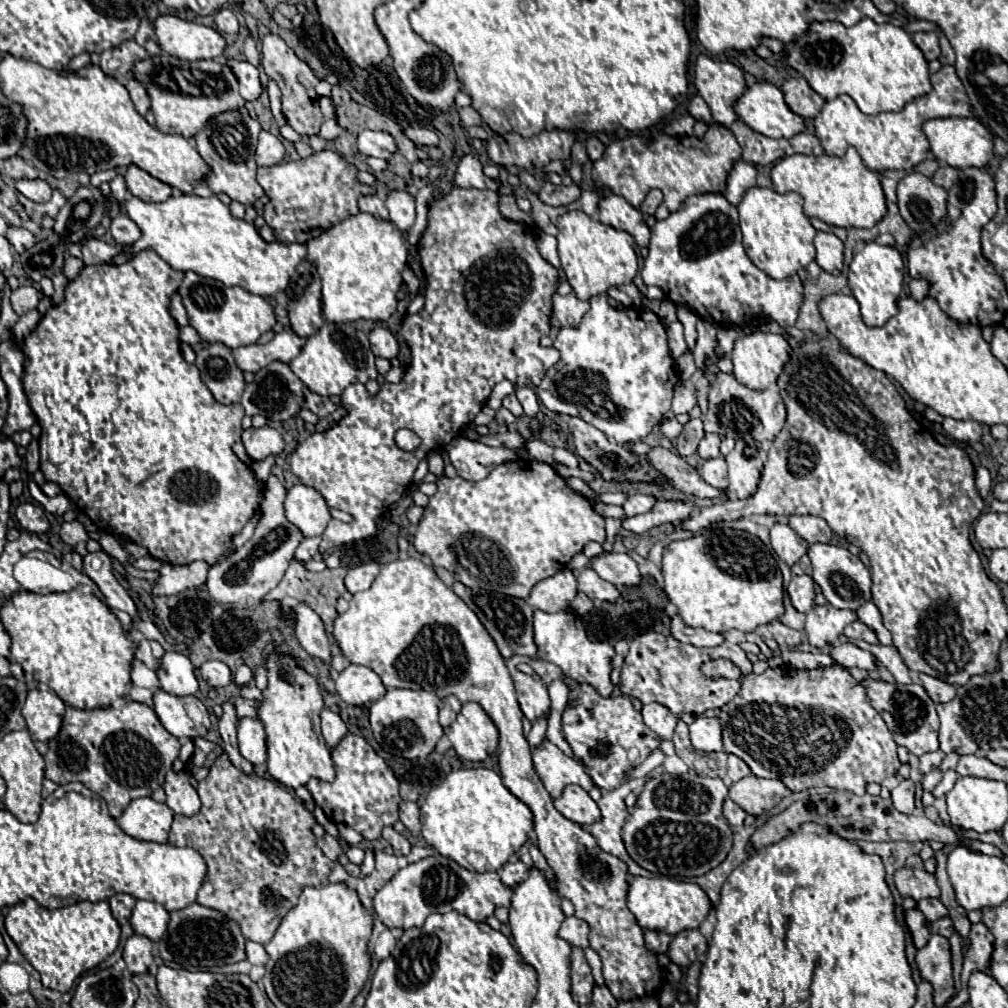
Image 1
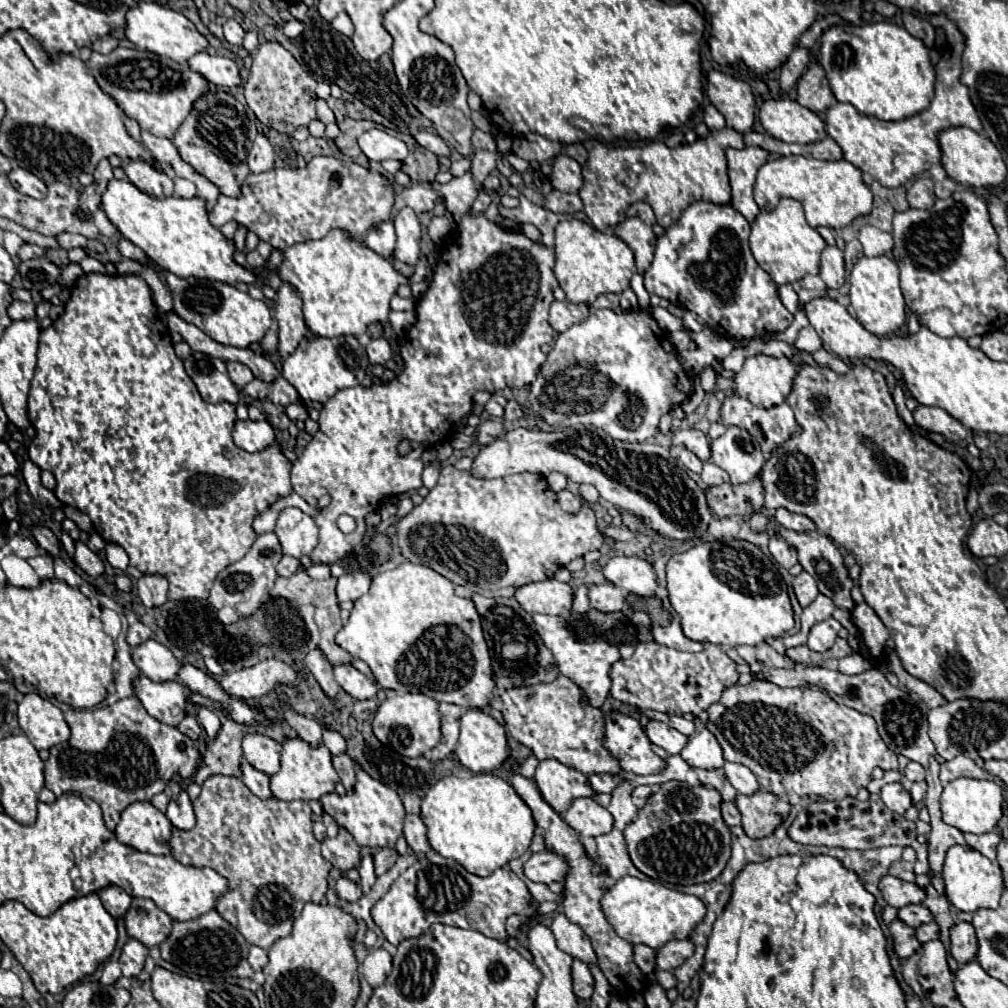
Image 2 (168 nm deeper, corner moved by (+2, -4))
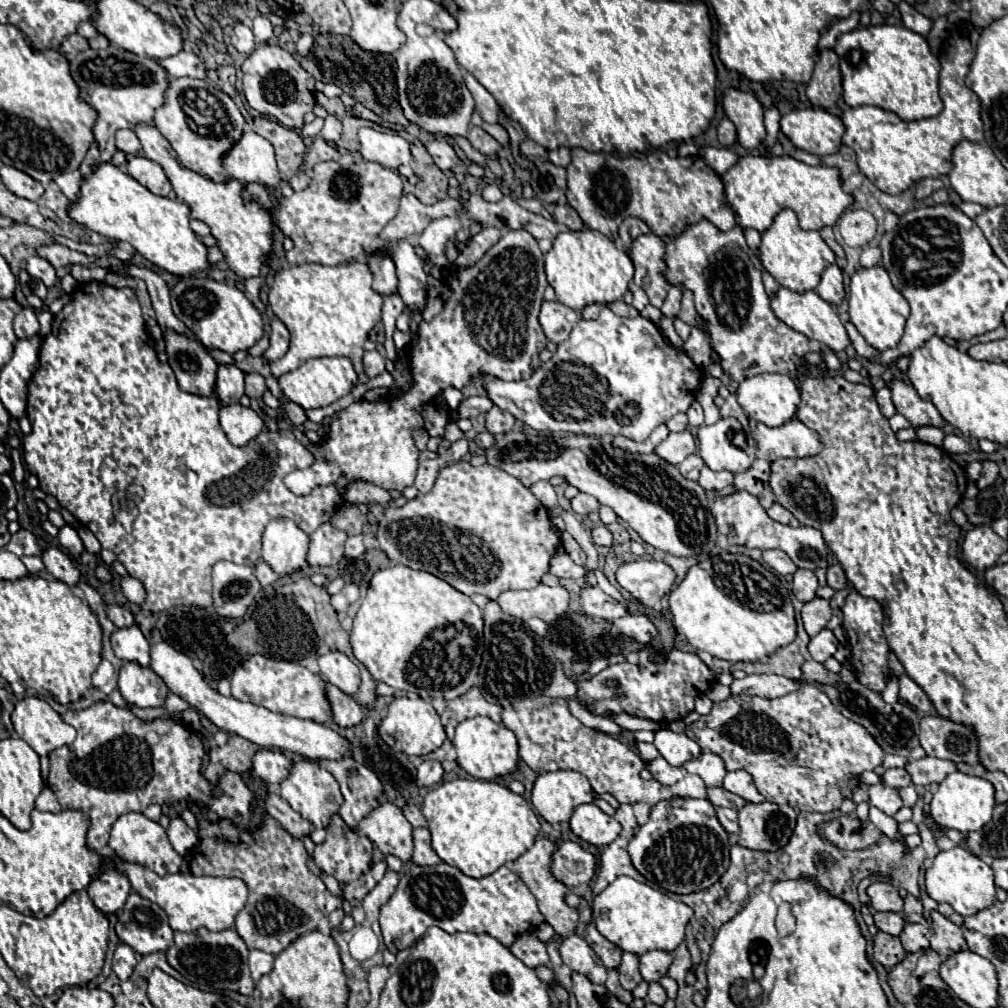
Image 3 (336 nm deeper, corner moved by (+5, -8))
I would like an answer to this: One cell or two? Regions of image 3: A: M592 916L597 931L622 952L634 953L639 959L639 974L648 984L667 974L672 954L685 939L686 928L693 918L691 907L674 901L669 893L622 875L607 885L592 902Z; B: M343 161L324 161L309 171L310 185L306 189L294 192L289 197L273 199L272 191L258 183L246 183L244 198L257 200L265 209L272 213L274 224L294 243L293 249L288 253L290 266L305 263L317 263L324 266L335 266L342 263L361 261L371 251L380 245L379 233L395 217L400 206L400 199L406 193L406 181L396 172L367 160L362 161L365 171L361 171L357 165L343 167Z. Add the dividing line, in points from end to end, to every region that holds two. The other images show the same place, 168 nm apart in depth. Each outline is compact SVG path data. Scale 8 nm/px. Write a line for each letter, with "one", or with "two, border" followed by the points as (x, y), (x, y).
A: two, border (671, 952), (654, 949), (643, 952), (638, 956)
B: one

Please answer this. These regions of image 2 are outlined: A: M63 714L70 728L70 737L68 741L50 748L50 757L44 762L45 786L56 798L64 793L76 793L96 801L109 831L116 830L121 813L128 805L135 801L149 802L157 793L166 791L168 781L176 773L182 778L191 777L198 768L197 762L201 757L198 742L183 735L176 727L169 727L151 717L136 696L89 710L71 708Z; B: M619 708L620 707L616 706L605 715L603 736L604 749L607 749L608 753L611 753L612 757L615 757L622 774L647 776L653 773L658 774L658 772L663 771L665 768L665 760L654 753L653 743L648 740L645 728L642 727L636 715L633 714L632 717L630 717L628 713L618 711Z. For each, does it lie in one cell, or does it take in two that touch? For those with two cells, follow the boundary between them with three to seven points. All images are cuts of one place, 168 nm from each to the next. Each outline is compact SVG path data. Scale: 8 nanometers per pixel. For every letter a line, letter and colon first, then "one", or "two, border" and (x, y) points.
A: one
B: one

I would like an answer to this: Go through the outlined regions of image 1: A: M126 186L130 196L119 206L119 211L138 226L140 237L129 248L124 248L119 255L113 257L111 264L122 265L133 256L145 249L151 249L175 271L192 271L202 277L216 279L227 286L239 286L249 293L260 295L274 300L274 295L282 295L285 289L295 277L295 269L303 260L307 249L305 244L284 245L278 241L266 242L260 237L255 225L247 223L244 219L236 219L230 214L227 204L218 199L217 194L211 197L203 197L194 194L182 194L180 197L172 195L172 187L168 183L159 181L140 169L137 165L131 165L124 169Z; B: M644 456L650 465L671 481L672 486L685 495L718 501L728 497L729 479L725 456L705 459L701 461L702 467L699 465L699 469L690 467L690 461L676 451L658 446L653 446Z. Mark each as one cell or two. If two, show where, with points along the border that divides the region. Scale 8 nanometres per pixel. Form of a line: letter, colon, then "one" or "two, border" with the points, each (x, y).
A: two, border (130, 195), (132, 193), (147, 202), (160, 201), (168, 196), (170, 197)
B: two, border (699, 469), (699, 474), (707, 482), (726, 490)

